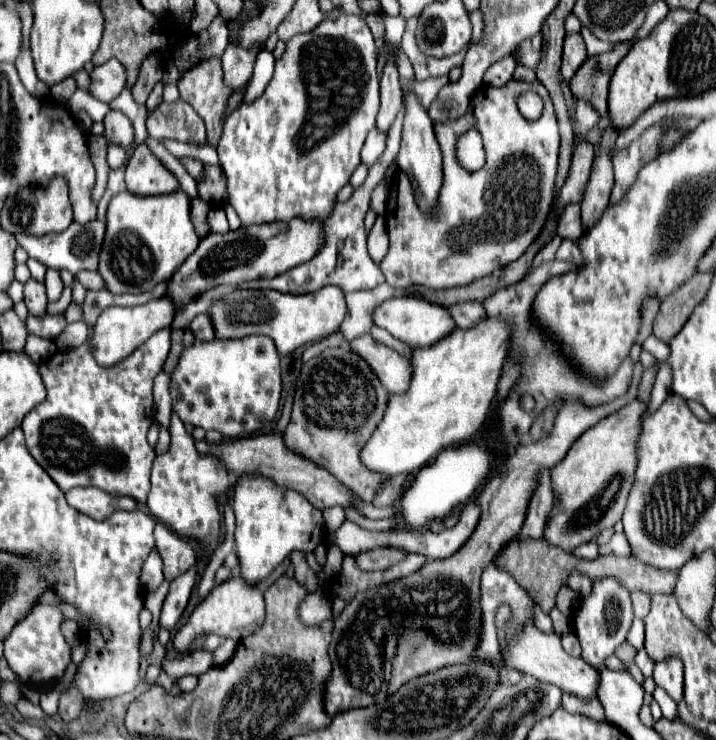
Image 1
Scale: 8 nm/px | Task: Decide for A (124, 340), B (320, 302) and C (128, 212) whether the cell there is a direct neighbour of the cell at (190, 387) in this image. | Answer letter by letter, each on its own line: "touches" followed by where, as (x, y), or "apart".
A: apart
B: touches (254, 335)
C: apart

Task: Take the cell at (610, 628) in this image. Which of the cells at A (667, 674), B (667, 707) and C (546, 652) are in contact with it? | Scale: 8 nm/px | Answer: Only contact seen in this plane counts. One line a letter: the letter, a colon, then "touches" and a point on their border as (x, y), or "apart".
A: apart
B: apart
C: touches (589, 663)

